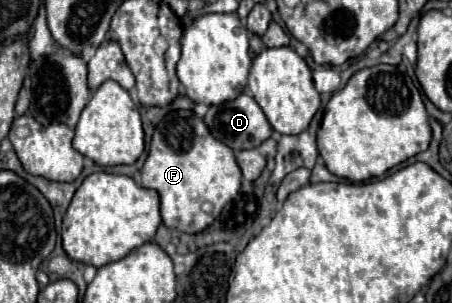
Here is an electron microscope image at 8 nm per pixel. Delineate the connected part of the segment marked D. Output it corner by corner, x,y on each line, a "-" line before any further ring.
241,93
233,101
211,105
203,119
211,133
233,151
253,149
273,133
265,113
247,93

